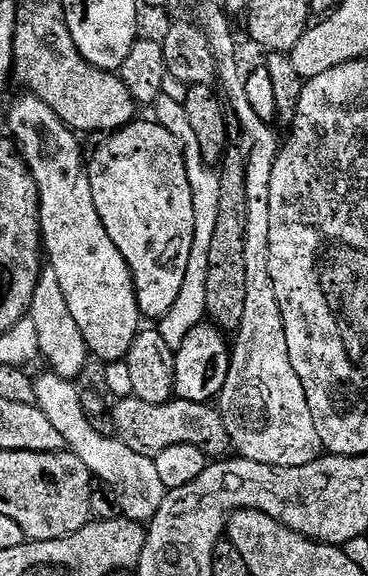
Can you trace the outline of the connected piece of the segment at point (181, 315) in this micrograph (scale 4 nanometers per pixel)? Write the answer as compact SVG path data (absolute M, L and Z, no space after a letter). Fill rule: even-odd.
M189 142L183 146L185 153L185 165L188 169L188 181L196 179L192 171L200 169L204 173L210 173L210 193L208 191L196 191L193 189L194 183L189 183L192 188L192 207L195 210L195 232L193 233L192 254L188 261L188 270L184 275L183 288L180 289L179 297L172 305L172 309L159 320L159 328L168 331L168 328L180 329L184 333L191 332L207 318L207 275L208 275L208 254L209 245L212 242L213 230L216 229L217 210L219 208L219 191L221 176L217 170L214 170L205 160L205 156L199 149L199 146Z

